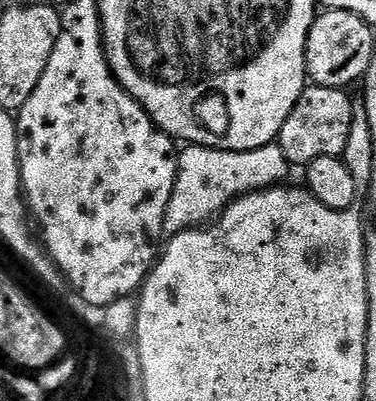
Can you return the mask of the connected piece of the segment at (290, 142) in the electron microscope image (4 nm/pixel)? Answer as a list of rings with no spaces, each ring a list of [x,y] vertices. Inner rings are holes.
[[[311,84],[300,95],[292,115],[284,119],[277,145],[282,148],[286,160],[294,167],[311,165],[321,157],[342,157],[350,145],[350,132],[354,129],[354,105],[346,89],[333,89]]]

